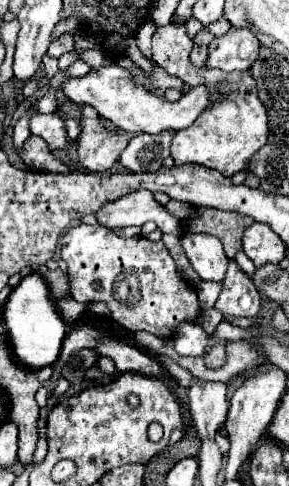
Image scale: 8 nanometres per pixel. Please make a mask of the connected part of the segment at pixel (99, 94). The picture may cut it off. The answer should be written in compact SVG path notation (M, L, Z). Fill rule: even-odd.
M118 64L108 66L108 68L100 68L100 70L92 70L86 76L76 78L76 80L68 80L62 90L76 104L90 104L92 108L98 110L98 114L102 118L110 120L112 124L116 124L122 130L150 132L150 134L158 134L162 130L176 132L176 130L190 126L202 114L202 108L206 108L206 104L214 96L212 90L206 86L194 86L178 102L168 102L168 100L158 98L152 92L136 86L132 82L130 72ZM82 90L90 90L90 92L82 92Z

